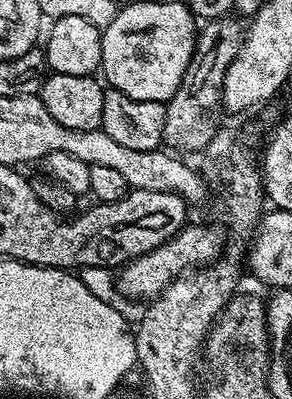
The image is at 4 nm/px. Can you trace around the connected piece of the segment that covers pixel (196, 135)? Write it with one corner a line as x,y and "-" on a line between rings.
220,17
202,24
195,41
195,52
185,69
185,77
181,77
177,93
173,93
173,97
166,102
167,116
163,142
168,148
176,147
171,148
176,152
202,152
212,141
213,133
207,128
207,118
215,106
220,106
225,73
243,47
245,27
238,22
242,23
235,17

